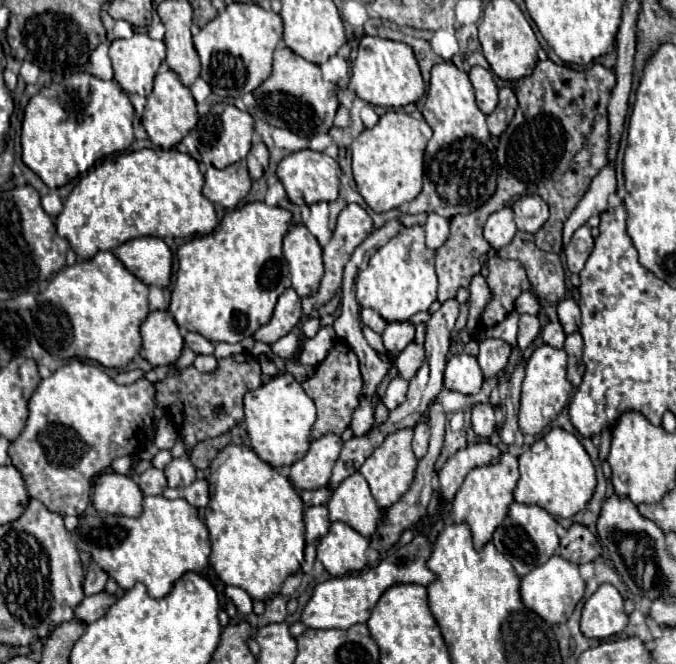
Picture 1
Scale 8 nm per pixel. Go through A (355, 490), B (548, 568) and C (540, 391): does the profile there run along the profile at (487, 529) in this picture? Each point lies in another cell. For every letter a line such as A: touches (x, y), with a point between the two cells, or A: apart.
A: apart
B: apart
C: apart

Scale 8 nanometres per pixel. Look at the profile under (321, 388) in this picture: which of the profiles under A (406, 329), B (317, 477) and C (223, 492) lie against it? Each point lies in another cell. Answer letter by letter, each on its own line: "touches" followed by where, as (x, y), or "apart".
A: apart
B: touches (326, 433)
C: apart

